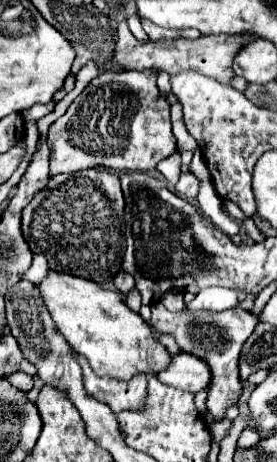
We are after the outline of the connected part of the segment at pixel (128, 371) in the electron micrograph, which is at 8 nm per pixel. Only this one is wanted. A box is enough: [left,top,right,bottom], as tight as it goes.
[37,271,171,381]

